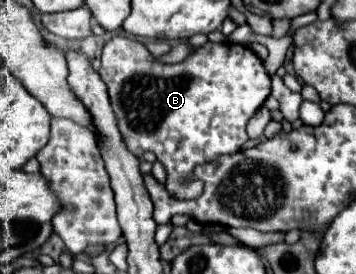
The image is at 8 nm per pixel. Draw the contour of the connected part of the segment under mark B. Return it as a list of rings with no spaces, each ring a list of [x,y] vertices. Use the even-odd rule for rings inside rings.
[[[114,36],[104,44],[98,72],[108,86],[126,148],[134,156],[152,150],[166,166],[168,192],[182,200],[202,194],[202,180],[192,174],[198,164],[220,154],[234,154],[244,146],[246,124],[270,94],[270,76],[262,60],[250,46],[234,42],[206,42],[184,62],[164,64],[138,40]],[[226,110],[232,122],[226,122]],[[170,144],[176,144],[174,152]]]

